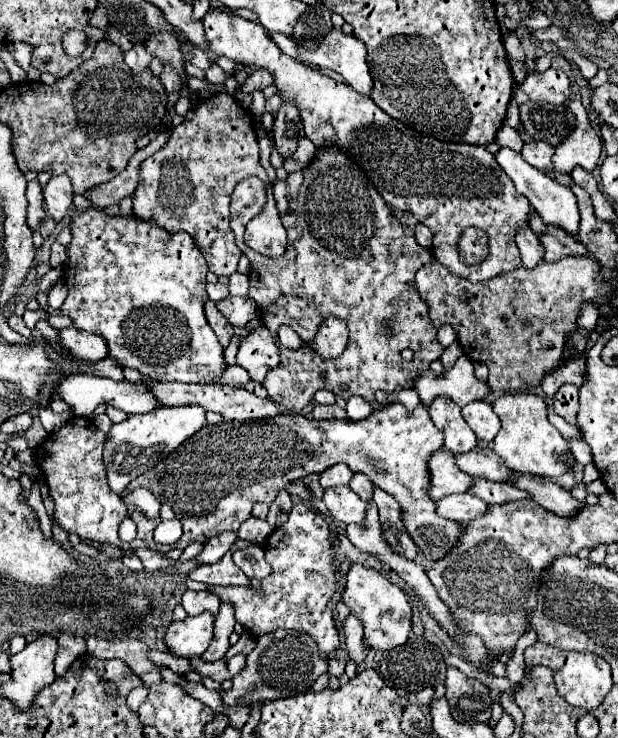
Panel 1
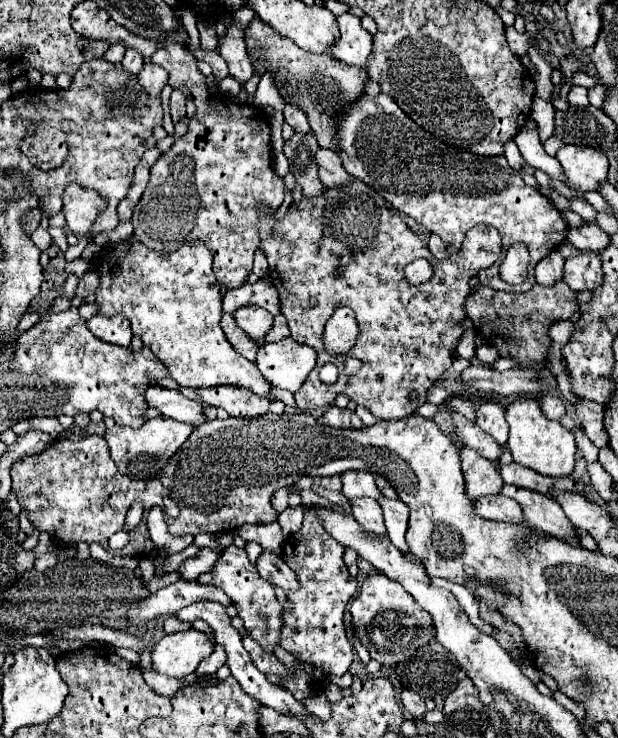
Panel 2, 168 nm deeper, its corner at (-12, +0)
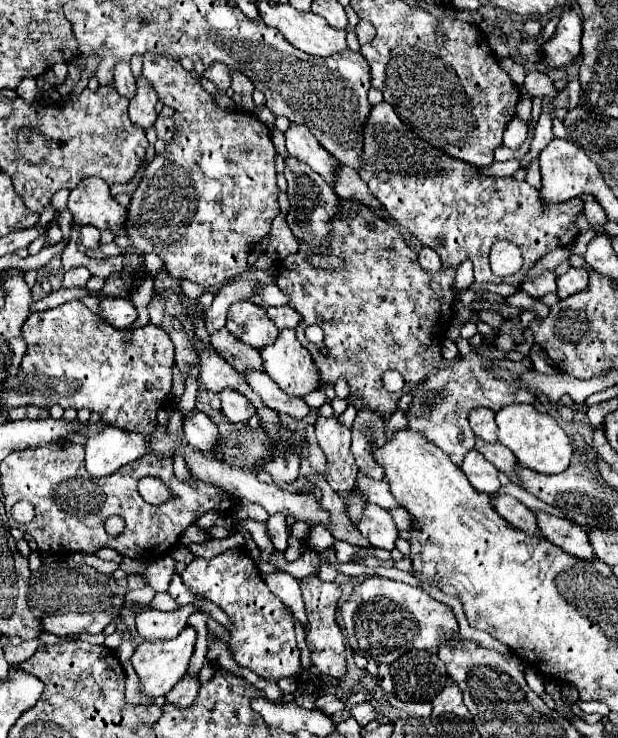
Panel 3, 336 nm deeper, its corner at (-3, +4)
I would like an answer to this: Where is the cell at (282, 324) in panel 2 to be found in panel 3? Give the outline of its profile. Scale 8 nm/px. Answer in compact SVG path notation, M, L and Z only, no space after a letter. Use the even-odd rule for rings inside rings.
M279 306L279 308L267 308L267 314L271 316L273 324L279 328L279 330L285 330L285 328L295 328L299 324L299 314L289 308L289 306Z

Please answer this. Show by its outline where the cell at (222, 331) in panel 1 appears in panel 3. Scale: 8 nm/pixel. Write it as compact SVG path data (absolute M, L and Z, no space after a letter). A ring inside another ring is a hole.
M221 328L219 332L215 332L215 336L211 336L211 346L233 368L239 368L239 370L247 370L247 368L263 370L259 350L251 348L249 344L243 344L241 340L235 340L235 336L231 336L231 332L227 332L227 328Z

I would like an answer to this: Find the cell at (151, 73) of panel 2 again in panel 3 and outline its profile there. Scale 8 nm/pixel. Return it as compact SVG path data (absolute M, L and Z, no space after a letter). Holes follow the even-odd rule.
M137 76L137 90L133 100L129 102L129 118L133 124L141 128L149 128L155 124L157 114L155 114L155 102L157 102L157 92L143 80L143 76Z

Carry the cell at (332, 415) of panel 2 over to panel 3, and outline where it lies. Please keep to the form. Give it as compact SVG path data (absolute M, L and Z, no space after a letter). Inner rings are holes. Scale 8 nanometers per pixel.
M319 416L315 422L315 434L319 446L327 456L325 480L337 494L349 492L355 484L355 476L359 474L359 468L351 454L351 430L339 424L335 416Z

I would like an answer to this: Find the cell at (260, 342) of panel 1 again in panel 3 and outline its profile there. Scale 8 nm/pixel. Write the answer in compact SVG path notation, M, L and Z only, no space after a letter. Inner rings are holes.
M293 328L283 330L271 346L261 348L261 358L265 372L285 394L305 396L317 390L319 374L313 366L309 350L299 344Z

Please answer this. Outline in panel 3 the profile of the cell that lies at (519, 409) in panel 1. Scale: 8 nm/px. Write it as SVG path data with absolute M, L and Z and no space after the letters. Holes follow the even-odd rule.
M509 404L497 412L495 420L499 426L499 442L515 454L521 466L541 474L559 474L571 464L571 440L553 416L537 412L531 404Z

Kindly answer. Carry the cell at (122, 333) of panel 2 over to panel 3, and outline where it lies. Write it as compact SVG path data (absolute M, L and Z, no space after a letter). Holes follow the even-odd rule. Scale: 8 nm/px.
M101 300L99 310L99 318L113 328L129 328L137 318L131 300Z

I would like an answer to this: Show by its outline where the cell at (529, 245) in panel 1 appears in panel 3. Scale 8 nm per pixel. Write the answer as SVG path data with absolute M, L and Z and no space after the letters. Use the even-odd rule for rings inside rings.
M543 270L541 276L537 276L533 280L525 280L521 284L521 290L527 292L529 296L533 296L533 298L541 298L549 292L555 292L555 278L557 276L555 276L553 270Z

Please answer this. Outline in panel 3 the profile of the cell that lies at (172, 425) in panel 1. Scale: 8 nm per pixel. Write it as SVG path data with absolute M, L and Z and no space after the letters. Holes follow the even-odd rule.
M103 426L101 432L91 436L85 444L85 468L91 476L109 476L121 466L139 460L147 454L149 434L125 432L115 426Z

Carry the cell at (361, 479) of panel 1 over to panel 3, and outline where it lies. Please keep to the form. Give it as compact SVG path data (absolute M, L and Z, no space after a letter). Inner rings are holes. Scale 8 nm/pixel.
M391 508L389 514L393 516L393 522L399 528L399 532L407 532L411 528L411 514L405 512L405 508Z

